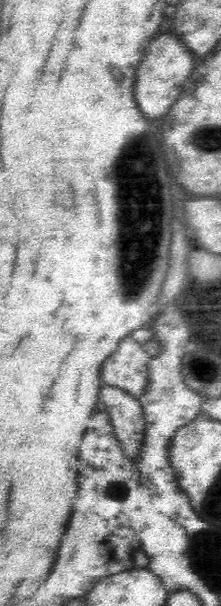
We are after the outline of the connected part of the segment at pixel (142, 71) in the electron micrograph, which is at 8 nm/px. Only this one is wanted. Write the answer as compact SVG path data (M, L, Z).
M161 32L145 52L145 58L137 66L137 78L135 78L135 102L139 106L139 112L145 118L159 118L169 116L173 104L181 98L183 82L189 80L193 68L197 64L195 52L187 48L181 40L177 40L171 32Z

